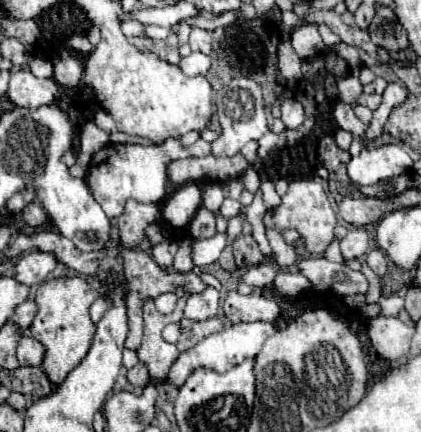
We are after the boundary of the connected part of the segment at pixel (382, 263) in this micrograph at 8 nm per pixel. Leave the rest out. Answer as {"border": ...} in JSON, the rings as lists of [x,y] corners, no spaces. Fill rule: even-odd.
{"border":[[[375,247],[375,249],[371,249],[371,251],[367,253],[367,265],[375,271],[377,277],[383,277],[383,275],[387,273],[389,259],[387,259],[387,255],[385,255],[379,247]]]}

